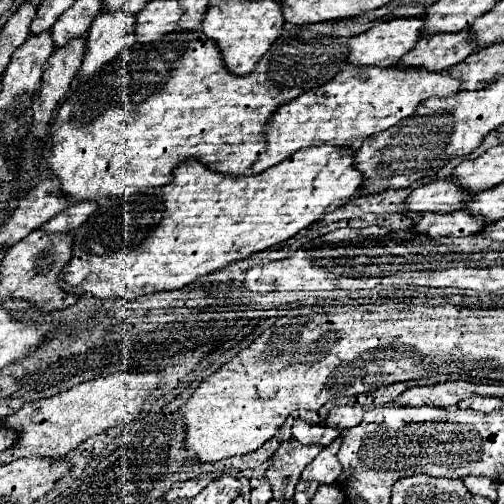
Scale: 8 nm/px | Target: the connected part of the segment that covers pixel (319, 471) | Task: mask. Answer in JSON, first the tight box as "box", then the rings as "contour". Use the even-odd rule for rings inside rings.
{"box":[301,437,341,485],"contour":[[[337,437],[331,445],[327,445],[301,473],[303,481],[319,481],[333,485],[341,473],[341,463],[337,459],[337,451],[341,447],[341,437]]]}

